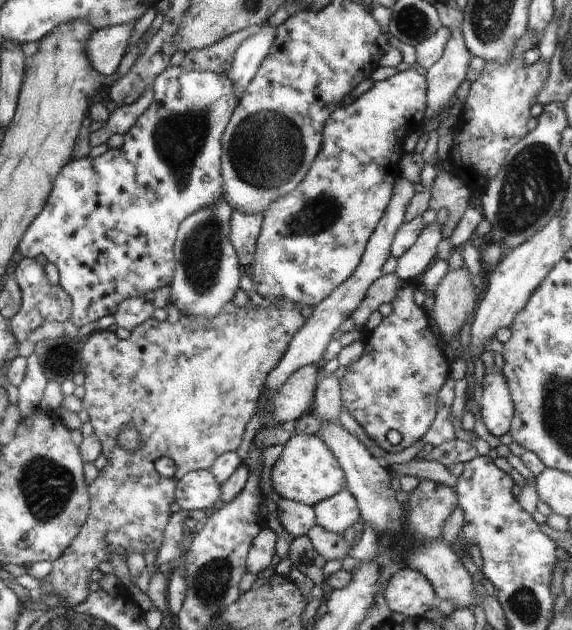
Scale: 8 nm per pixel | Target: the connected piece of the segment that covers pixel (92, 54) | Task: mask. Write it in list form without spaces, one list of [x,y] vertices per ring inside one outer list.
[[[120,24],[104,29],[94,29],[86,53],[91,64],[101,76],[117,73],[119,62],[127,51],[134,24]]]

